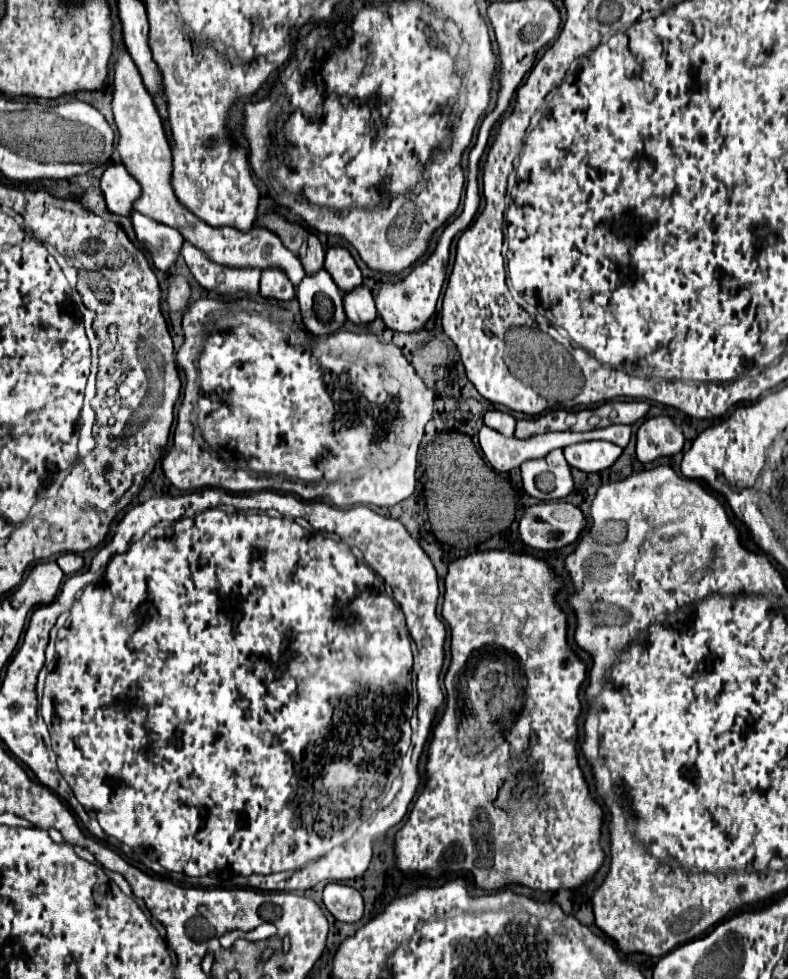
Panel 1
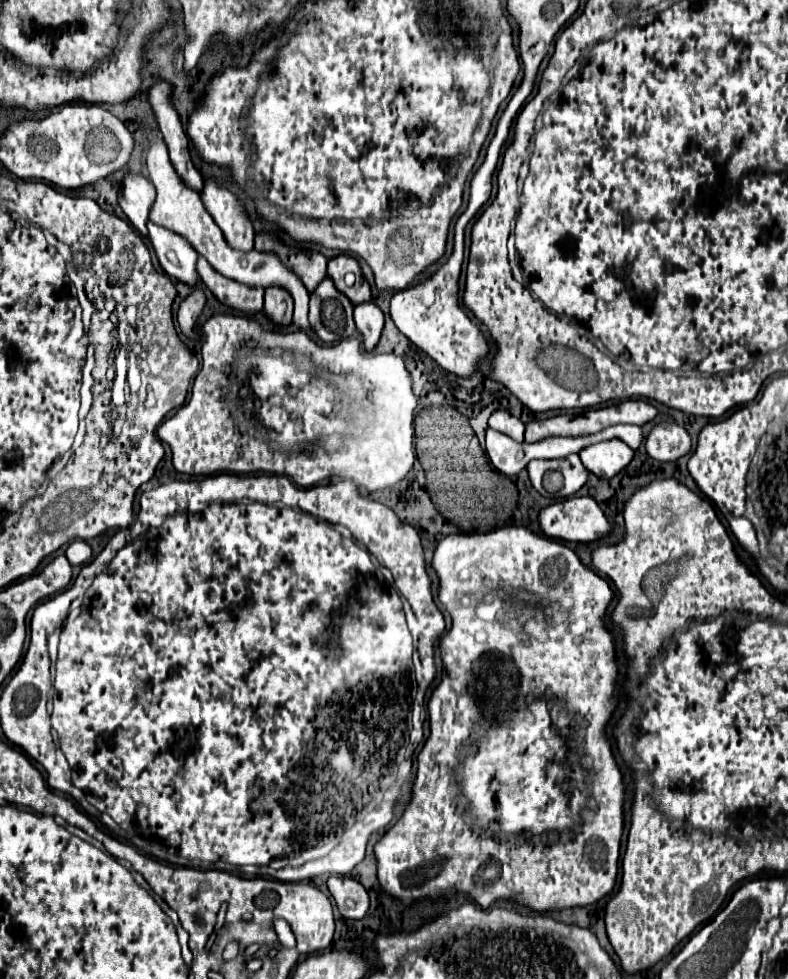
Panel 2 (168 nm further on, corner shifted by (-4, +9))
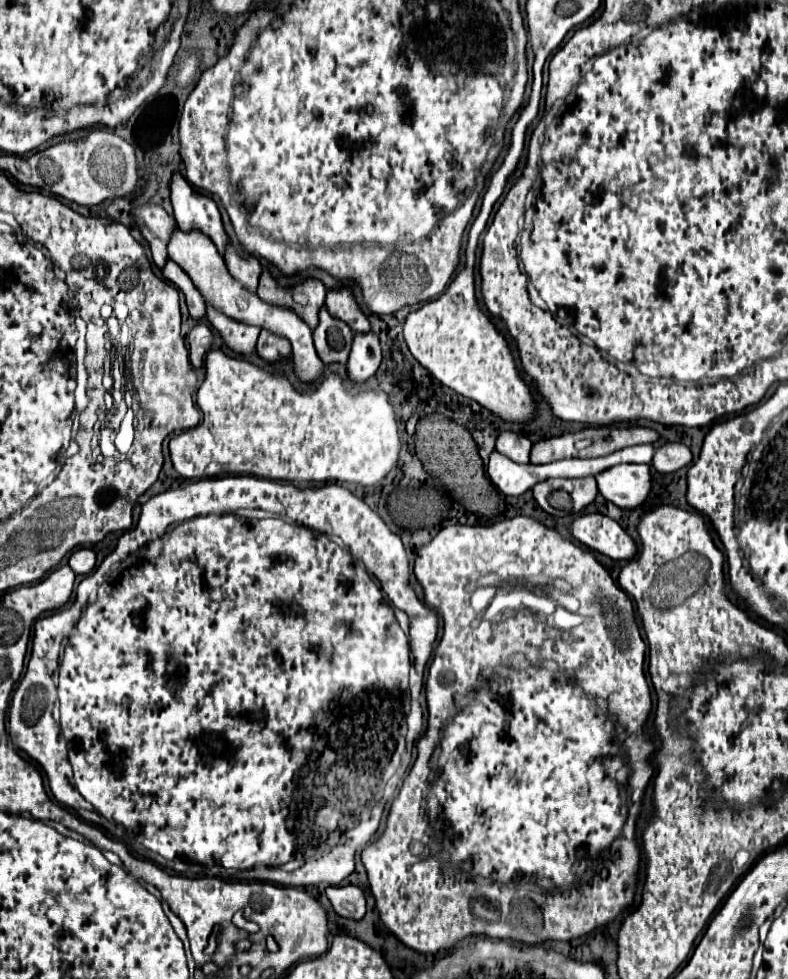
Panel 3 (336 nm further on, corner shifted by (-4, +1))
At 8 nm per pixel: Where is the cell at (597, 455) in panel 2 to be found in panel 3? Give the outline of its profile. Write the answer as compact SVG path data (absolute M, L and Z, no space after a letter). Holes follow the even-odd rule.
M616 465L596 475L598 491L620 509L638 509L650 495L650 465Z

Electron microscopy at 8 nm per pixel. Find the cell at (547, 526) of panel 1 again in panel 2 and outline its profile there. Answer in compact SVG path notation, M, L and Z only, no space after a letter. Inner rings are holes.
M568 497L538 513L540 531L562 541L596 541L610 531L604 511L592 497Z

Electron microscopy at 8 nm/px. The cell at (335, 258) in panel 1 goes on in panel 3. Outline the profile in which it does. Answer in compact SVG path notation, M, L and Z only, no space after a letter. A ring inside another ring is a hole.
M350 289L328 291L326 309L334 319L344 321L354 333L368 333L370 331L370 323L368 323L366 315L360 311L360 307L356 305Z

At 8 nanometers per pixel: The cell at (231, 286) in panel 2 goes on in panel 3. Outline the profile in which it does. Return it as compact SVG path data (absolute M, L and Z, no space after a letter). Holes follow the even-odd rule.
M208 307L206 317L208 317L210 325L218 331L218 335L222 337L222 341L228 349L232 349L234 353L242 353L242 355L254 353L260 329L236 323L234 319L228 319L226 315L220 315L220 311L216 311L214 307Z

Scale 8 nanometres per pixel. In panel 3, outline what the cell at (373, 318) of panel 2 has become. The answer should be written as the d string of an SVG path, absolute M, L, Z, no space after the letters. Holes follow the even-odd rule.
M374 333L370 335L354 335L352 351L346 363L348 379L352 383L366 383L380 367L382 351L380 341Z

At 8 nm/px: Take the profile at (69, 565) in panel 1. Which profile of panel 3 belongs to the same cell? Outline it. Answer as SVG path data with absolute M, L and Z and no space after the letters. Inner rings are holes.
M88 547L78 549L70 555L70 567L78 575L88 575L94 569L94 565L96 565L96 553Z

